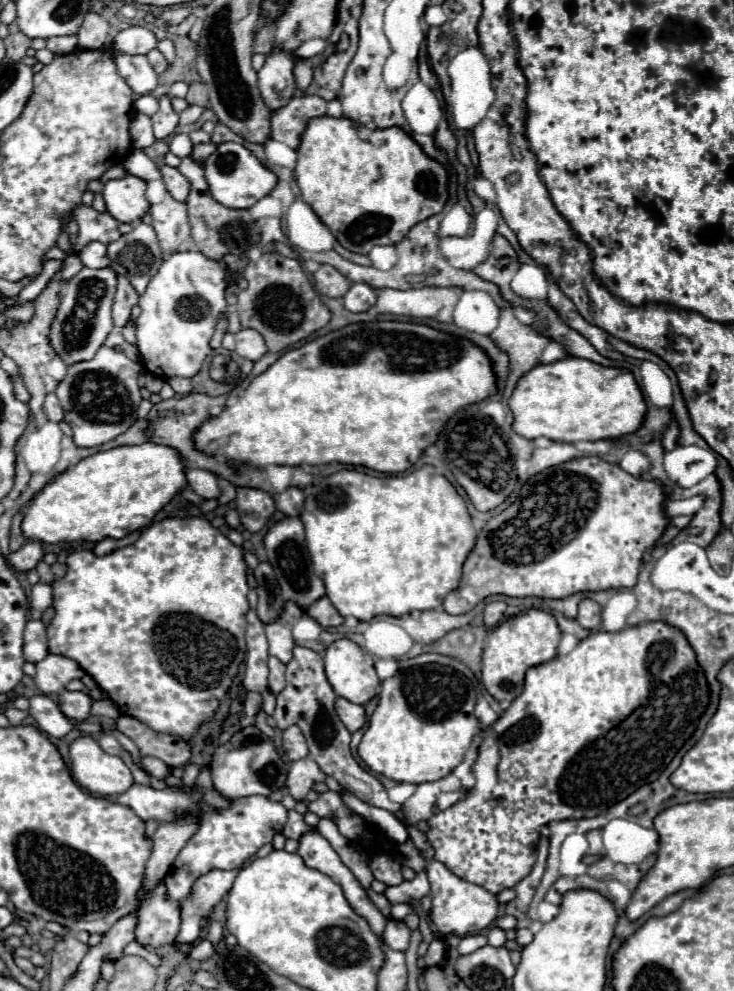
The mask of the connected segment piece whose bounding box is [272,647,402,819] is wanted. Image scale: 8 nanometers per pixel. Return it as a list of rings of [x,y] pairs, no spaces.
[[[296,647],[292,661],[286,665],[286,687],[276,695],[276,709],[274,719],[278,729],[286,729],[290,725],[298,725],[308,741],[310,757],[318,763],[318,767],[334,777],[344,789],[348,789],[358,799],[366,801],[368,805],[376,805],[382,809],[388,809],[398,819],[402,819],[402,807],[398,803],[392,803],[386,795],[384,785],[366,769],[360,767],[360,763],[350,753],[350,733],[338,719],[334,711],[336,693],[332,685],[328,683],[324,675],[324,663],[322,657],[306,647]]]

